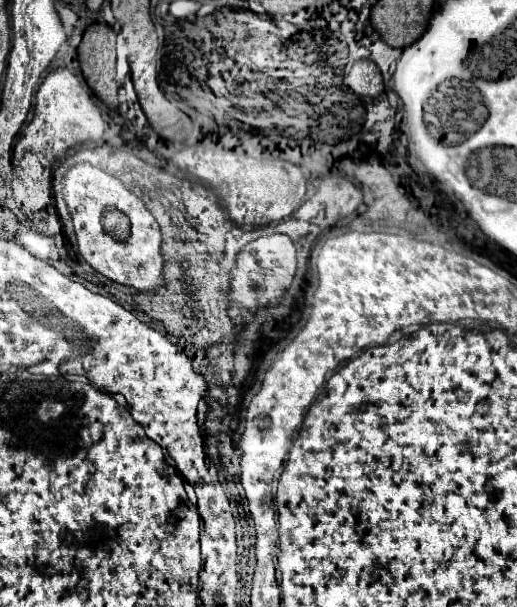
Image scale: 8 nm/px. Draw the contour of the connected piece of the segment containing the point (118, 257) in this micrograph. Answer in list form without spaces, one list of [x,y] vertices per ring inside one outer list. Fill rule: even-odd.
[[[89,162],[75,164],[63,176],[63,196],[69,206],[77,246],[81,256],[103,276],[113,282],[133,286],[137,290],[153,290],[163,286],[163,258],[161,258],[161,230],[153,214],[119,178],[95,168]],[[107,206],[119,208],[133,224],[133,232],[125,240],[115,240],[105,234],[101,226],[101,210]]]

